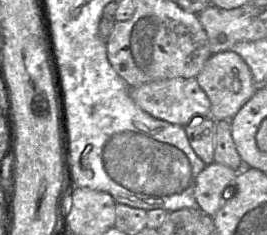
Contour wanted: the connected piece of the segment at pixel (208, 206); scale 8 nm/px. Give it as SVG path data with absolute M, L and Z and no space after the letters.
M216 162L206 165L198 175L194 189L194 197L199 205L199 209L203 213L213 217L222 208L226 200L233 199L228 199L226 193L230 191L230 185L237 176L238 172L228 166Z

